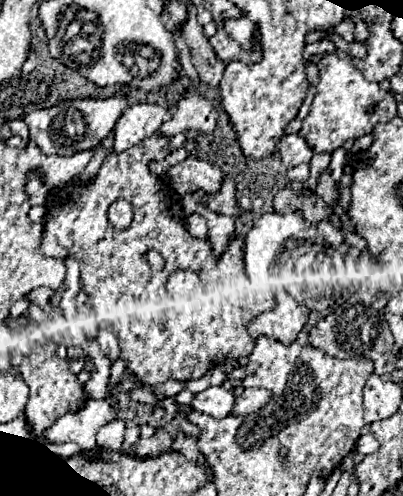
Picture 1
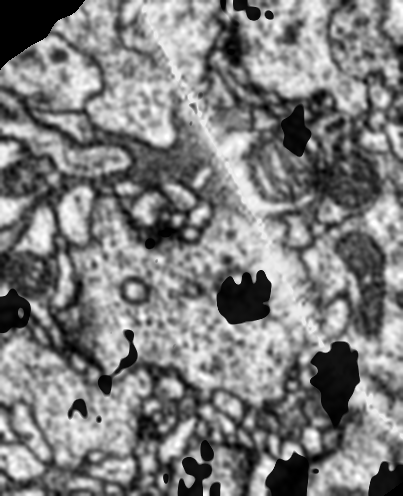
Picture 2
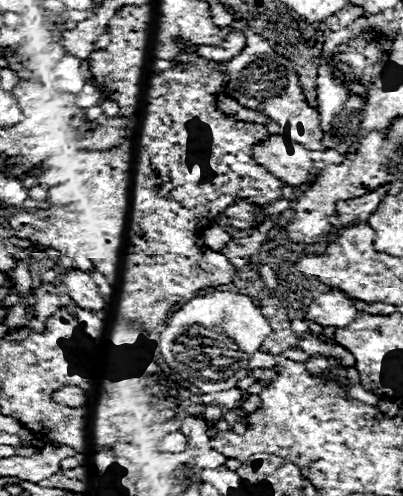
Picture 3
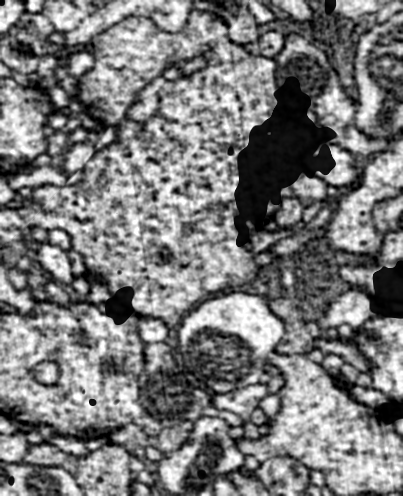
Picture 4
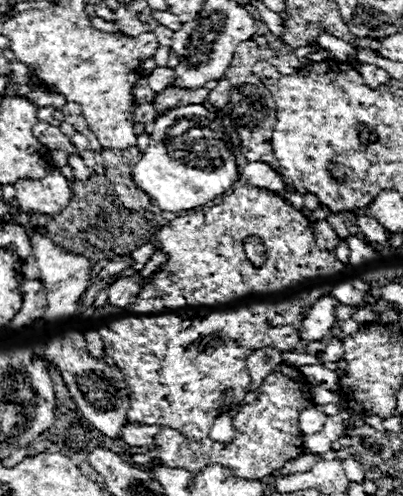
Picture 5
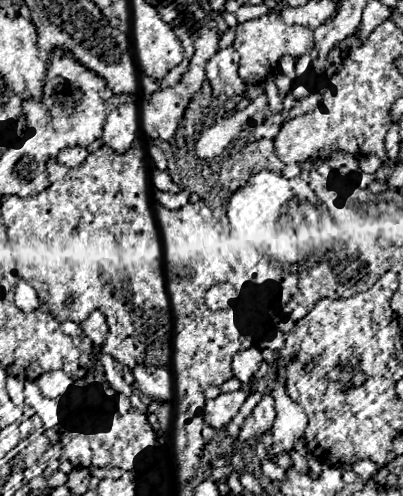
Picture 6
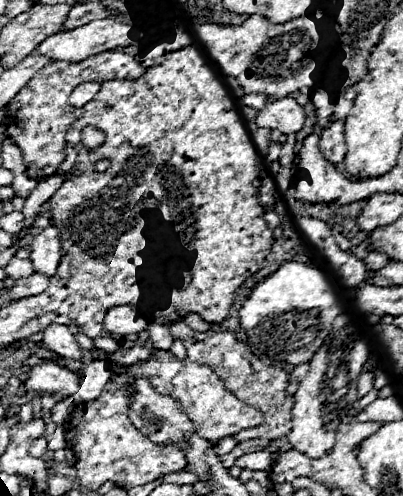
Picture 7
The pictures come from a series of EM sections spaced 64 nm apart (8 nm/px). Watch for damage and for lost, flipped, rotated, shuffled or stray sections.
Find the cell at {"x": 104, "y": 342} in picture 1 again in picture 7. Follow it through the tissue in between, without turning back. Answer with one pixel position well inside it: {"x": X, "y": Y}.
{"x": 36, "y": 284}

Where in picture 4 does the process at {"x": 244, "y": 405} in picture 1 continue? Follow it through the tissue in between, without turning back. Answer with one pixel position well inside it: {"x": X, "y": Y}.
{"x": 56, "y": 295}

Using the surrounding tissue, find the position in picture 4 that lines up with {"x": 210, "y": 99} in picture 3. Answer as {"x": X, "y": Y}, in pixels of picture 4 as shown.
{"x": 252, "y": 99}

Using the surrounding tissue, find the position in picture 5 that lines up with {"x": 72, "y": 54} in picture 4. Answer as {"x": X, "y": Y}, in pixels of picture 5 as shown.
{"x": 319, "y": 436}

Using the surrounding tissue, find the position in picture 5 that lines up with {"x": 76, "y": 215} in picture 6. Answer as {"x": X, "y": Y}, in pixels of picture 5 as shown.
{"x": 148, "y": 359}

